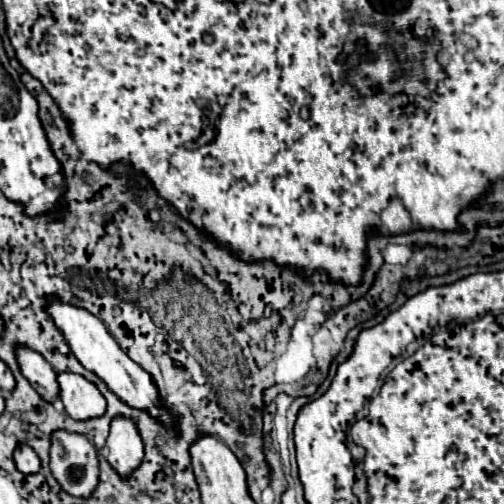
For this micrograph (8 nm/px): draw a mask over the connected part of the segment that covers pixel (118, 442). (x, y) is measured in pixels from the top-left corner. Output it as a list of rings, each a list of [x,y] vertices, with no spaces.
[[[115,415],[111,421],[109,437],[107,437],[107,461],[111,467],[127,477],[143,459],[143,441],[139,429],[131,417]]]

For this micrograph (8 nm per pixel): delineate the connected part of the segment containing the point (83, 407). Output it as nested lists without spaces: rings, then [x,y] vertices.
[[[57,373],[59,381],[59,397],[73,419],[89,419],[105,413],[105,397],[99,389],[77,373]]]

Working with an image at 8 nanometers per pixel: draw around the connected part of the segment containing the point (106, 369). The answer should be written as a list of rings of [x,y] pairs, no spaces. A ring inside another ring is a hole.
[[[47,297],[47,313],[49,317],[55,321],[55,327],[63,333],[63,339],[67,341],[71,353],[79,359],[79,363],[93,371],[97,377],[101,377],[107,387],[125,403],[129,403],[131,407],[139,407],[149,411],[153,417],[161,419],[165,425],[173,425],[173,417],[159,405],[157,399],[157,389],[151,381],[151,375],[147,371],[143,371],[137,363],[133,363],[123,351],[121,347],[115,343],[115,339],[109,335],[107,327],[103,325],[103,321],[99,321],[93,313],[89,313],[83,307],[71,305],[71,303],[63,303],[59,301],[59,297]]]

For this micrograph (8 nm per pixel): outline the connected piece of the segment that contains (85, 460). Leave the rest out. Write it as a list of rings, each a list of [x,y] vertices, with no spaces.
[[[57,429],[51,433],[51,473],[75,497],[89,497],[99,481],[95,445],[79,433]]]

